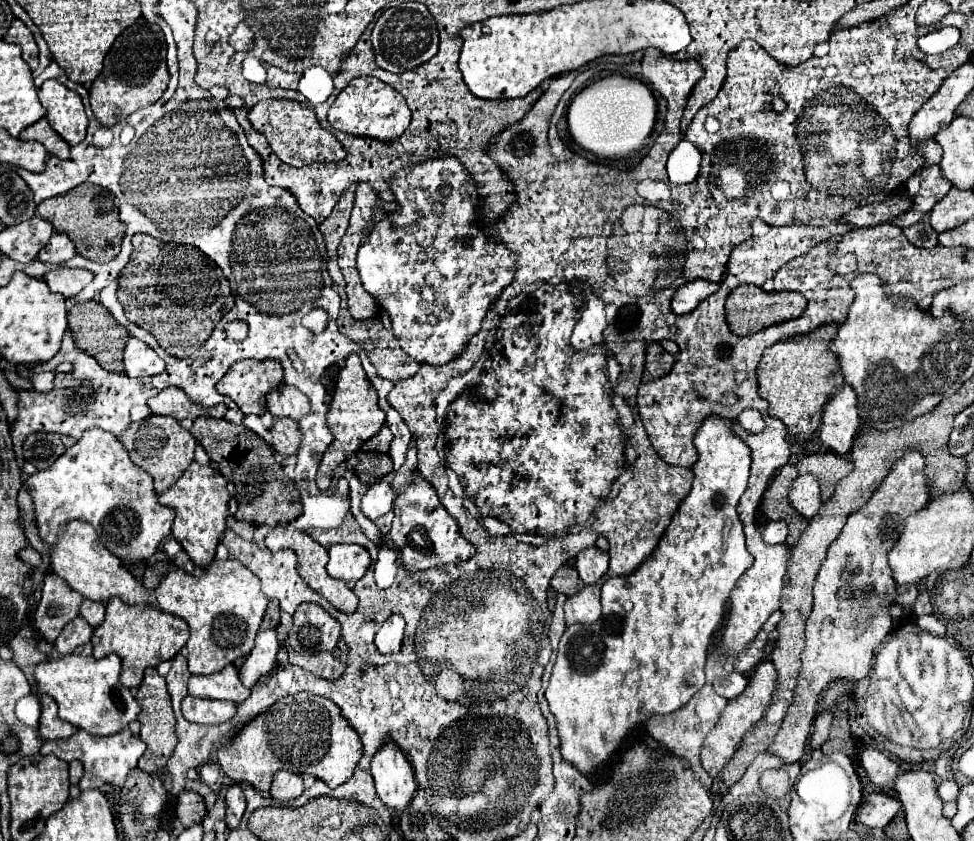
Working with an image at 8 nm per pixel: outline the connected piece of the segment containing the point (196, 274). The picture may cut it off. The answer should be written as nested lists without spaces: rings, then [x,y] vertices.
[[[134,235],[132,247],[130,261],[120,271],[116,293],[126,317],[152,333],[170,355],[180,359],[190,357],[222,319],[222,311],[212,305],[216,297],[222,295],[226,297],[228,307],[234,305],[222,269],[218,269],[210,257],[202,255],[202,251],[184,243],[164,243],[150,235]]]

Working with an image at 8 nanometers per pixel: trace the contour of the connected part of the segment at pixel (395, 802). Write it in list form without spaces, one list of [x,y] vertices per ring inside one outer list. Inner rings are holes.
[[[384,743],[372,759],[372,777],[376,783],[376,795],[394,813],[408,809],[416,787],[414,769],[404,753],[392,743]]]

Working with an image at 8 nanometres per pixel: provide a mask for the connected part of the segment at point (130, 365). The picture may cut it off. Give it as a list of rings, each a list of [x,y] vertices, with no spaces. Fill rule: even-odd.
[[[128,337],[124,349],[124,373],[128,377],[148,377],[164,371],[164,361],[156,355],[152,347],[142,343],[136,337]]]

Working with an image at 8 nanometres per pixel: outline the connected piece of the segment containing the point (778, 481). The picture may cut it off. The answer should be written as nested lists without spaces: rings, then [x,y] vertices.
[[[784,465],[776,477],[772,479],[772,483],[768,485],[764,497],[762,497],[762,511],[768,515],[768,519],[780,519],[786,521],[790,527],[786,545],[796,545],[802,531],[808,527],[808,519],[804,519],[802,515],[798,515],[792,505],[788,503],[788,489],[792,485],[792,481],[798,477],[798,471],[794,465]]]

